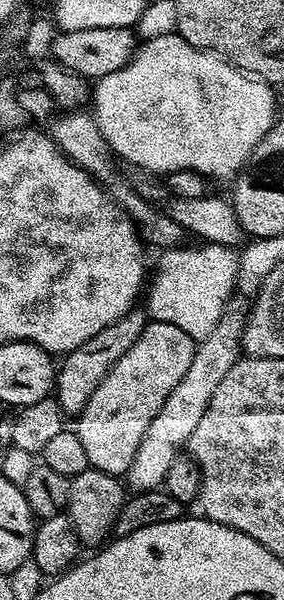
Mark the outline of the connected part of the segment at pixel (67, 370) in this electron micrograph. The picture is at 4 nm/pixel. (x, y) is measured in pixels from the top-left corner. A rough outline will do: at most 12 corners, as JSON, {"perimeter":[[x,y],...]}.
{"perimeter":[[145,309],[96,332],[61,359],[56,397],[81,414],[104,376],[140,340]]}

